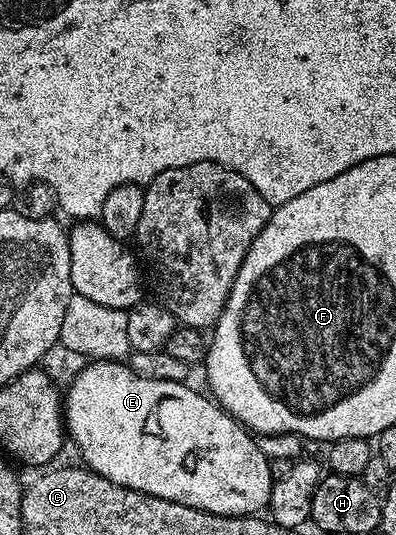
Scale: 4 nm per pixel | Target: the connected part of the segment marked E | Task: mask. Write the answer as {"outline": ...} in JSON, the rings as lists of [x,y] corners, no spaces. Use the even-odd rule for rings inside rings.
{"outline":[[[92,360],[75,378],[71,381],[71,386],[65,389],[63,397],[63,416],[65,418],[65,429],[75,440],[75,445],[79,448],[79,453],[83,456],[82,464],[86,468],[93,470],[97,475],[109,479],[126,489],[136,489],[142,493],[148,493],[161,499],[169,499],[173,503],[181,503],[185,507],[193,507],[201,511],[209,511],[217,515],[226,517],[246,517],[258,514],[266,510],[267,500],[271,494],[271,462],[265,454],[259,450],[258,440],[244,426],[240,425],[222,405],[216,403],[210,396],[202,397],[195,389],[190,389],[183,381],[170,381],[169,379],[149,379],[141,377],[131,370],[130,364],[122,360],[117,361],[96,361]]]}

